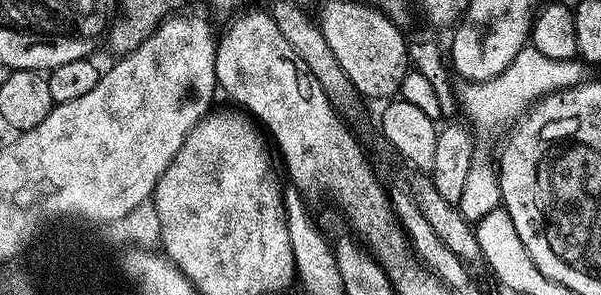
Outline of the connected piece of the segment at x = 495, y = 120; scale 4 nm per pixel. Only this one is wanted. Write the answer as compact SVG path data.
M528 44L521 52L517 52L513 64L509 64L509 68L505 68L505 72L501 72L496 78L484 82L467 82L463 94L461 90L461 106L483 126L499 126L507 121L510 123L518 119L519 115L526 114L539 99L552 94L554 90L580 85L585 78L583 69L584 65L580 61L570 58L553 60Z

